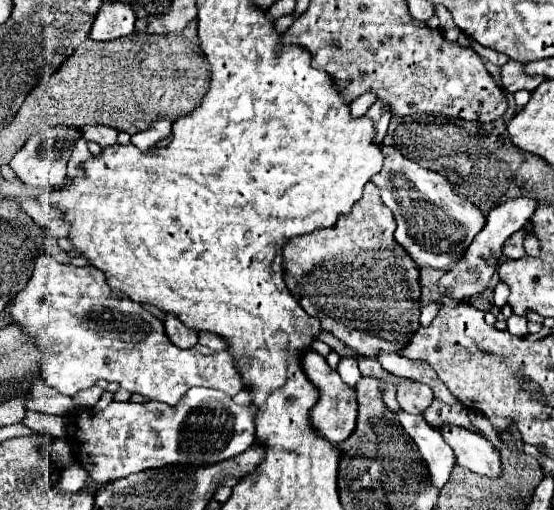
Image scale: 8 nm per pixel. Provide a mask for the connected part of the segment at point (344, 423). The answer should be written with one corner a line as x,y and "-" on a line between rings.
303,350
303,354
301,354
301,368
303,368
303,372
305,372
305,376
309,378
309,382
317,388
317,392
319,392
319,400
317,400
317,404
311,408
311,412
309,412
309,424
311,424
311,428
321,436
321,438
325,438
325,440
329,440
329,442
335,442
335,444
339,444
339,442
343,442
345,438
349,438
349,434
353,432
353,428
355,428
355,418
357,418
357,400
355,400
355,388
351,388
351,386
347,386
343,380
341,380
341,376
337,374
337,370
333,370
329,364
327,364
327,360
321,356
321,354
317,354
315,350

